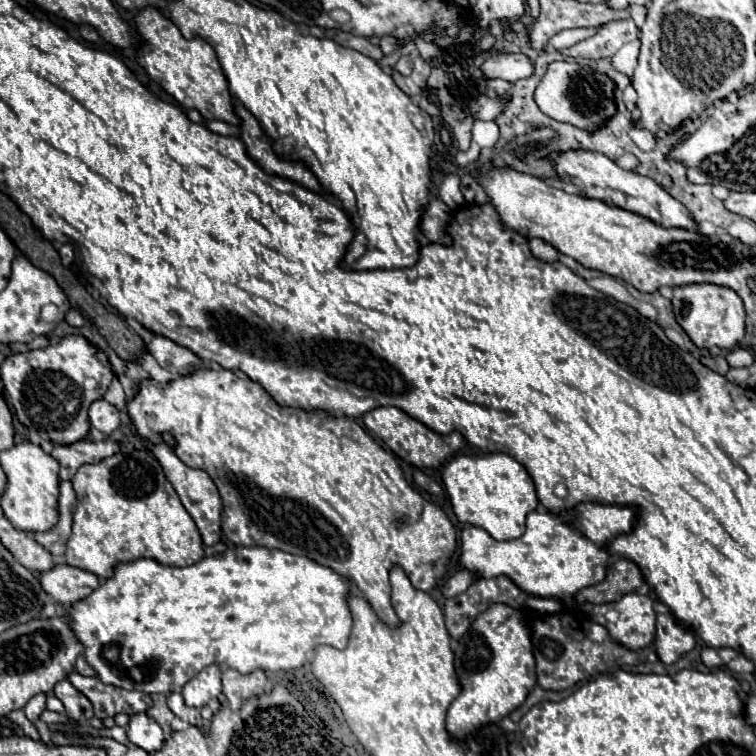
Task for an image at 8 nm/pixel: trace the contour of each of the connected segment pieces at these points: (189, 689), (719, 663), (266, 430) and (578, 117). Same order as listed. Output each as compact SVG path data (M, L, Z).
M217 665L205 667L201 673L197 673L191 681L183 685L181 693L187 705L201 709L209 703L211 697L217 697L221 693L221 669Z
M705 647L703 653L701 653L701 659L703 659L703 663L705 663L707 667L723 667L723 665L725 665L723 659L719 657L719 651L713 649L713 647Z
M199 369L187 377L179 377L171 383L157 383L153 379L147 379L147 381L141 381L141 389L139 389L139 395L127 405L127 411L135 423L135 429L139 433L139 437L143 441L151 441L151 443L157 443L159 441L159 435L161 433L171 433L177 441L175 445L175 453L177 457L189 465L189 467L199 467L199 469L205 469L205 473L213 479L213 483L217 485L219 489L219 495L223 499L223 519L221 519L221 525L223 525L223 535L235 543L235 545L247 545L247 547L269 547L269 549L281 549L281 551L287 551L287 553L293 553L293 555L303 555L303 557L309 557L325 567L331 567L333 571L349 577L357 589L363 593L363 597L369 601L369 605L373 607L373 611L379 615L379 619L389 625L391 629L399 627L401 621L391 605L391 583L389 583L389 571L393 567L401 567L405 571L405 575L409 577L411 585L419 591L431 591L447 573L447 565L453 557L453 553L457 551L457 533L455 533L455 527L451 525L451 521L447 519L445 511L435 505L435 503L429 503L425 501L423 503L423 497L413 491L409 487L409 483L405 481L403 477L403 471L399 469L397 461L361 427L357 425L353 419L349 417L335 417L327 411L303 411L303 409L295 409L295 407L283 407L279 405L259 383L251 381L249 377L239 377L237 373L233 371L227 371L227 369L219 369L219 371L213 371L213 369Z
M553 61L535 89L535 103L551 119L595 133L603 121L609 121L617 113L615 81L611 81L605 73L597 73L589 65L579 65L575 61Z

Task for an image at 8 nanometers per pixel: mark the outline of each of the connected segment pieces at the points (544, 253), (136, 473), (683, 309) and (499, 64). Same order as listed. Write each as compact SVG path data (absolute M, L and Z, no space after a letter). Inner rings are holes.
M529 239L529 247L531 247L531 253L535 253L535 257L539 257L543 261L555 261L559 257L557 249L541 239Z
M149 449L117 453L93 465L83 465L71 479L77 493L77 509L73 513L73 533L67 541L67 565L95 573L99 579L111 577L111 565L119 561L135 561L135 557L151 557L161 565L193 565L203 559L203 541L193 517L179 501L173 485L167 481L159 461Z
M691 283L691 285L679 285L673 289L673 315L677 323L683 327L683 331L689 335L689 339L697 347L721 347L731 349L735 347L743 335L745 335L745 309L741 297L721 285L713 283Z
M495 55L491 59L485 59L481 63L481 71L487 79L503 79L503 81L519 81L523 77L529 77L533 73L533 65L525 55Z

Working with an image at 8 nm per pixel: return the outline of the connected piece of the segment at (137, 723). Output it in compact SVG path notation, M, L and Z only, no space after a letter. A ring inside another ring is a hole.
M137 713L131 717L127 725L127 737L133 745L145 749L149 755L159 751L163 745L163 731L147 713Z

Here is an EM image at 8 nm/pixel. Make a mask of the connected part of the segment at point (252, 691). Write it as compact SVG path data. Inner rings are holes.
M223 669L223 695L229 701L229 707L235 711L241 707L241 703L253 695L261 695L265 691L267 677L261 669L243 675L235 669Z

